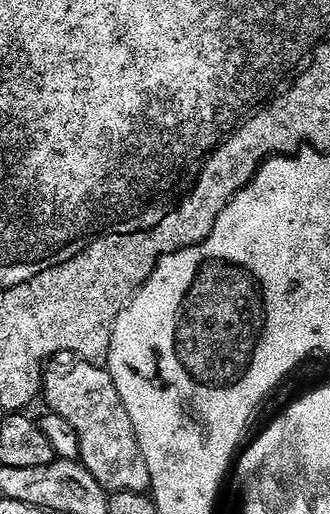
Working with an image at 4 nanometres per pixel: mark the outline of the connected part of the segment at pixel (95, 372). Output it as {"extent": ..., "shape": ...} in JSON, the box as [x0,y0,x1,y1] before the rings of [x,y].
{"extent":[42,362,152,492],"shape":[[[75,362],[69,368],[60,368],[57,372],[45,371],[42,376],[42,400],[48,403],[47,411],[62,418],[74,426],[80,443],[81,464],[102,482],[109,492],[143,492],[152,487],[150,470],[146,466],[146,458],[142,458],[142,450],[138,446],[138,438],[134,434],[134,422],[130,422],[130,414],[126,414],[126,406],[114,386],[114,378],[108,373],[107,367],[98,364]]]}

